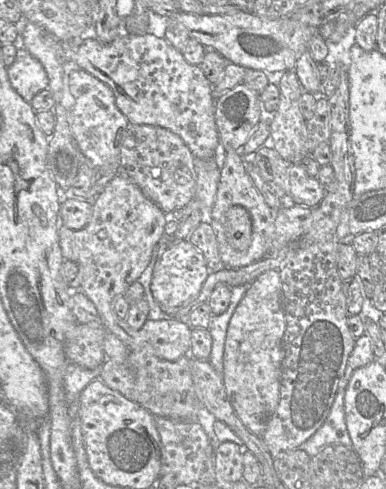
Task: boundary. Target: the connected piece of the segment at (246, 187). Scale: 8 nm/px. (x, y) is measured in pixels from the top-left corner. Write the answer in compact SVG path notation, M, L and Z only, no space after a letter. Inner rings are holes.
M239 151L225 153L224 163L220 170L220 179L217 194L211 210L204 221L208 221L216 235L219 254L224 268L245 267L253 262L260 260L271 251L271 244L274 240L274 220L276 212L265 202L261 194L256 190L251 182L244 166L244 157ZM239 205L245 208L251 218L252 236L251 243L246 251L233 249L226 237L224 229L224 216L231 207Z

